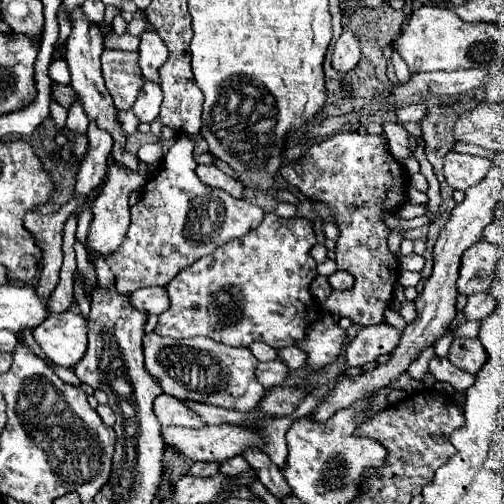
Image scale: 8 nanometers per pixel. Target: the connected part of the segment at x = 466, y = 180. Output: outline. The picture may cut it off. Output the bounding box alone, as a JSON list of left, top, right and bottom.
[444,152,490,192]

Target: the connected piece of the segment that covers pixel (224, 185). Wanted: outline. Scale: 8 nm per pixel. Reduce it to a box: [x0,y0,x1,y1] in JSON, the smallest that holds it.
[196,164,244,198]

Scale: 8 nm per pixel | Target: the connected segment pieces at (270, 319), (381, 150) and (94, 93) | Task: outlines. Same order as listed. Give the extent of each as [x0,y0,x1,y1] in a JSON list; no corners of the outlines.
[[154,214,320,348],[280,132,408,326],[66,8,128,148]]

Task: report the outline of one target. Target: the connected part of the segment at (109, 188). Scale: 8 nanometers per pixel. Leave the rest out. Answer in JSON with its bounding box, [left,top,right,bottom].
[88,162,146,256]

